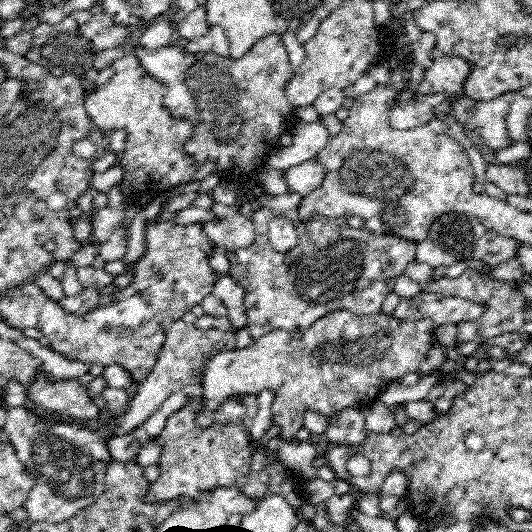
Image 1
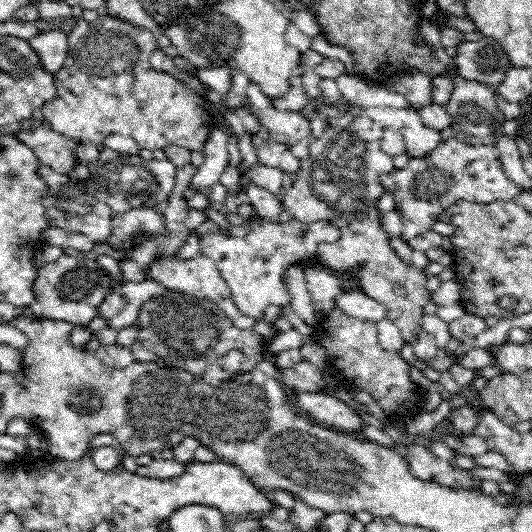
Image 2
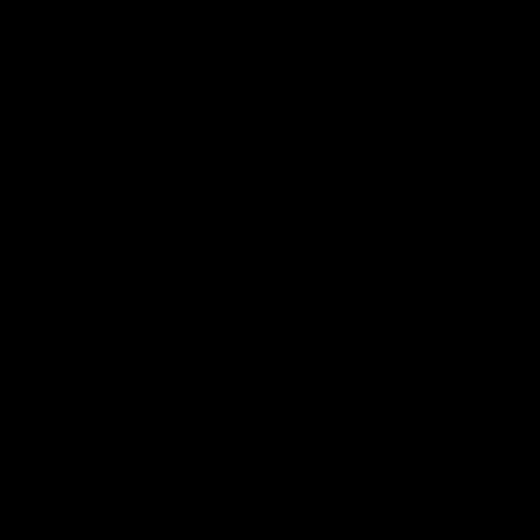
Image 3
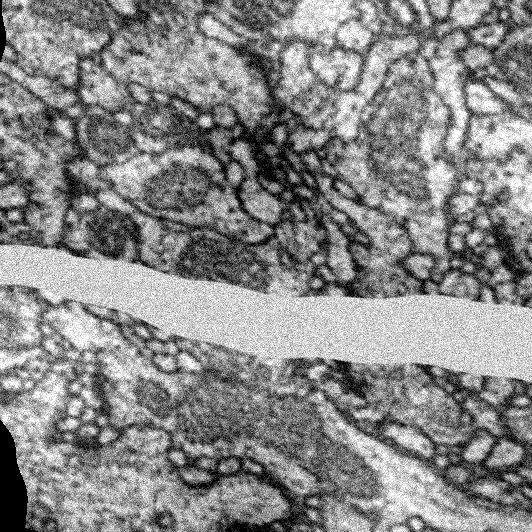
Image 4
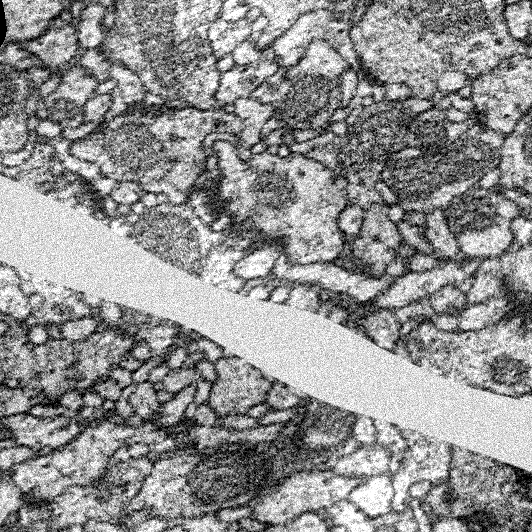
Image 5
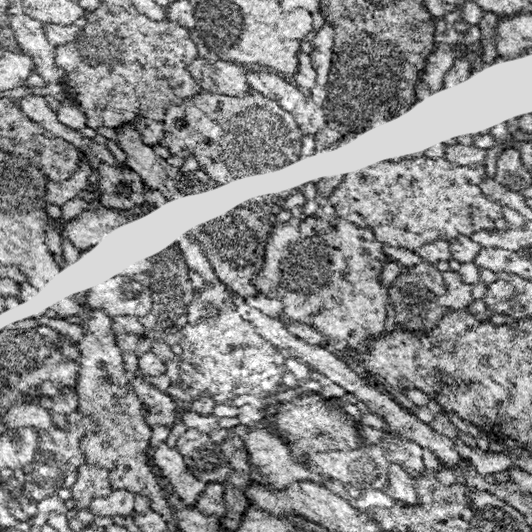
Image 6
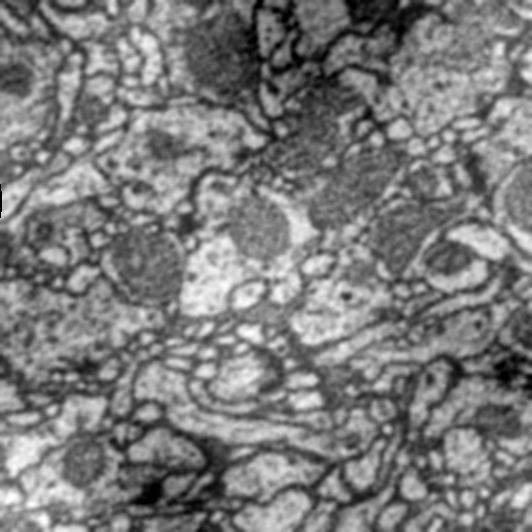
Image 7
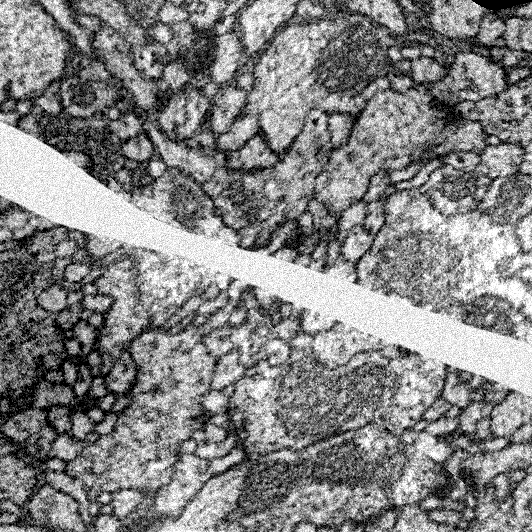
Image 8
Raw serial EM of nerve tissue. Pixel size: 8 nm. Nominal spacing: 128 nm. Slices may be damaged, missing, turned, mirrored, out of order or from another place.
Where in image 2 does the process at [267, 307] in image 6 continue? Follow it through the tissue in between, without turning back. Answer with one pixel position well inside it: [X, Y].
[199, 277]

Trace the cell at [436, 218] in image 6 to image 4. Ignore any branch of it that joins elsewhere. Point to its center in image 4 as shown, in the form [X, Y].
[492, 136]

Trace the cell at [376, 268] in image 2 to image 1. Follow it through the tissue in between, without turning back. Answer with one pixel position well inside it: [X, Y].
[152, 160]

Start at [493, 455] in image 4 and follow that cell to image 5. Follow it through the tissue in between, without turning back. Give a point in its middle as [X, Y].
[29, 432]

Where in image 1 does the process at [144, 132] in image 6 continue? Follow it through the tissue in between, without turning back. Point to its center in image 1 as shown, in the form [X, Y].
[328, 102]

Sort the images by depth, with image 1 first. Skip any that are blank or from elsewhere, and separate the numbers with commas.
1, 8, 4, 2, 5, 7, 6

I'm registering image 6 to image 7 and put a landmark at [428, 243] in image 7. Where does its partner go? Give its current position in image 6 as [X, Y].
[137, 275]

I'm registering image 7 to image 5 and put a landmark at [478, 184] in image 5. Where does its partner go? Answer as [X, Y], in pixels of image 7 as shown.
[464, 235]

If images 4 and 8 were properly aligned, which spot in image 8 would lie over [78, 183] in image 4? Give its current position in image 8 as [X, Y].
[520, 261]

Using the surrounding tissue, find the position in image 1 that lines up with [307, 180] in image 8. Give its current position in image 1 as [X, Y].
[265, 84]

